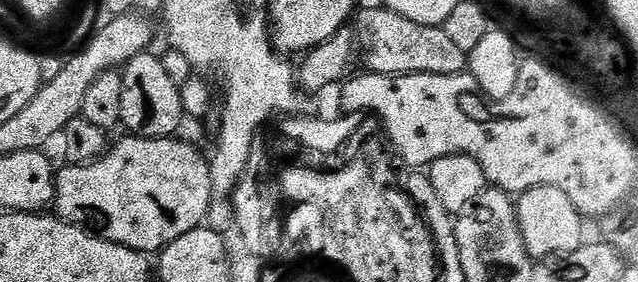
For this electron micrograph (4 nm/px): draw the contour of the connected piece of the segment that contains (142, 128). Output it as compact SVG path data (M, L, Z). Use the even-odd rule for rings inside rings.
M151 52L138 54L132 62L122 67L123 83L121 84L121 116L122 125L128 126L132 135L140 138L169 138L180 133L179 125L185 122L183 105L177 83L171 79L169 72L165 72L162 57L151 55Z

